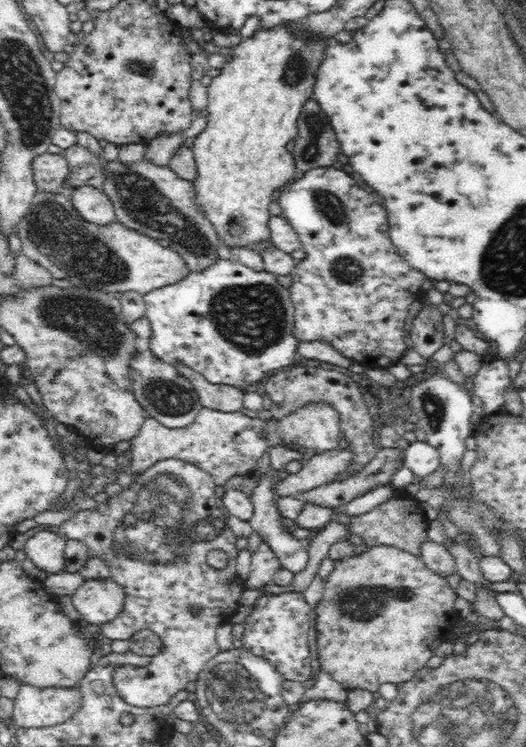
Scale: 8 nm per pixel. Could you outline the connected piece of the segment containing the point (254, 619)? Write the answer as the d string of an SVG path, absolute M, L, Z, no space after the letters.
M288 586L285 592L280 594L267 594L257 598L252 604L250 614L244 616L242 623L244 631L241 641L243 648L251 654L264 658L272 665L283 679L304 682L310 679L310 646L308 631L310 630L310 611L312 606L304 599L302 591L294 591Z

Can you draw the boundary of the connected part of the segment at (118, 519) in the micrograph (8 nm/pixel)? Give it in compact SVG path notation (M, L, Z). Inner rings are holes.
M170 458L158 460L158 462L154 462L150 468L146 468L144 472L134 475L133 482L130 482L129 486L124 486L121 492L107 496L104 500L97 502L96 508L78 511L73 518L66 520L66 522L60 526L59 533L62 534L65 539L80 541L80 543L83 543L88 548L90 557L94 556L100 558L106 566L108 566L110 577L116 582L116 585L121 587L121 591L125 593L125 603L122 612L120 612L114 620L100 624L100 632L112 640L127 641L138 631L154 631L162 639L163 644L166 644L166 646L170 648L170 664L172 664L172 668L156 668L156 656L151 657L152 661L146 666L126 664L114 668L114 672L112 672L112 683L116 688L116 693L118 693L124 702L132 706L145 709L162 707L163 704L168 703L168 700L170 700L173 694L176 694L179 690L185 690L186 684L188 684L190 680L196 680L198 674L204 670L206 662L221 652L216 643L216 628L218 628L220 624L228 622L229 618L235 614L237 607L240 605L239 599L245 587L236 573L237 558L239 556L235 544L237 538L227 529L227 519L231 514L225 507L219 507L216 501L219 494L216 490L217 483L205 470L178 459ZM213 550L221 550L228 555L228 564L224 569L214 570L206 564L206 556L208 556L208 552Z

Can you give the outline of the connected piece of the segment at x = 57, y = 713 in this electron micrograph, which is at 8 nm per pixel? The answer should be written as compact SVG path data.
M21 684L13 701L14 722L22 728L46 728L61 725L82 706L83 693L76 685L70 688L38 688Z

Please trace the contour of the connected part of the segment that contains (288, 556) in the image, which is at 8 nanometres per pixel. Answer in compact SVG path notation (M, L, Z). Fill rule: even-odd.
M267 472L261 476L256 486L255 491L249 496L254 506L254 516L250 518L249 524L258 536L261 537L263 543L268 544L268 547L273 551L273 554L279 559L281 568L291 570L297 574L306 568L309 562L307 549L291 534L289 528L284 528L281 524L281 514L277 508L277 496L275 494L275 475Z

